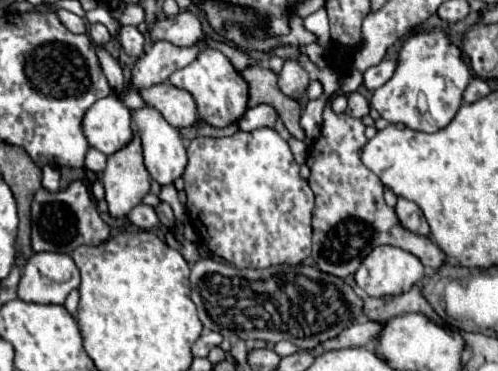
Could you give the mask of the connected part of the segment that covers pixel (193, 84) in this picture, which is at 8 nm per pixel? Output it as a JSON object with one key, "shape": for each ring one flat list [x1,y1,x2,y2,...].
{"shape":[[206,49,200,53,198,61,190,63,184,69,178,69,172,73,170,83,186,89,194,99,198,99,198,115,202,121,214,125,214,127,226,127,236,123,248,103,248,85,240,77,240,73,234,69,234,65,228,61,226,55,222,55,218,49]]}

